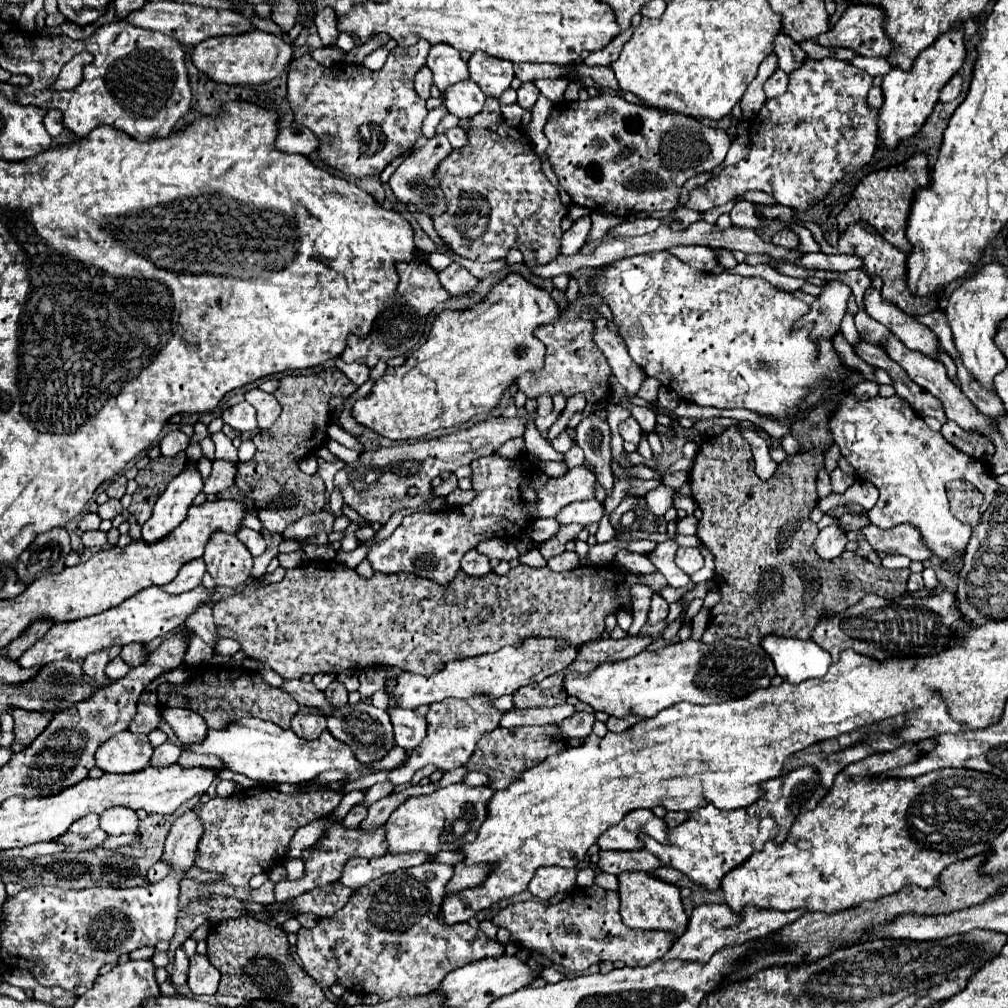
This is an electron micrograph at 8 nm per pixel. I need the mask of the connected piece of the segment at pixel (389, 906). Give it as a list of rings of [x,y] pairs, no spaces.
[[[424,863],[418,867],[408,867],[374,879],[370,885],[360,887],[352,893],[350,901],[340,909],[340,915],[324,917],[312,929],[298,931],[296,953],[302,961],[304,971],[322,987],[342,985],[352,993],[374,993],[382,1001],[392,997],[416,997],[436,991],[440,981],[448,971],[460,969],[466,963],[480,959],[498,959],[504,955],[504,945],[496,939],[488,939],[480,929],[470,927],[468,923],[446,925],[440,923],[440,899],[444,899],[446,885],[454,873],[452,865]]]

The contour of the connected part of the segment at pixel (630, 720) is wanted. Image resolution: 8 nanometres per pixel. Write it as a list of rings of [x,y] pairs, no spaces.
[[[626,715],[624,719],[618,719],[618,717],[610,717],[608,721],[606,721],[606,725],[608,725],[608,729],[612,731],[612,733],[622,733],[622,731],[626,731],[626,729],[630,729],[634,723],[638,723],[640,721],[640,717],[636,717],[636,715]]]

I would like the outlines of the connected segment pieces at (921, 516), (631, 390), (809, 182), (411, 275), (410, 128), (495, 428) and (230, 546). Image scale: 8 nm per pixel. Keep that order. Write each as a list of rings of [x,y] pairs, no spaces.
[[[848,395],[840,401],[836,415],[832,415],[832,433],[842,457],[854,467],[856,478],[874,483],[880,491],[878,503],[868,511],[876,527],[890,529],[900,523],[910,523],[920,529],[922,543],[940,561],[952,563],[964,555],[972,527],[950,513],[946,483],[964,479],[982,493],[996,493],[1000,485],[988,463],[962,453],[948,443],[942,433],[932,431],[898,395],[888,399],[874,397],[868,401],[856,401]]]
[[[596,329],[594,341],[600,347],[600,351],[606,355],[606,359],[614,371],[614,377],[628,391],[628,395],[634,397],[640,391],[640,387],[648,375],[644,373],[644,369],[638,363],[632,361],[626,345],[622,343],[624,339],[620,335],[614,335],[608,329]]]
[[[806,57],[802,67],[790,73],[790,83],[784,95],[768,99],[756,115],[756,125],[750,125],[750,153],[736,165],[726,167],[716,179],[696,187],[686,203],[688,209],[698,213],[724,205],[746,191],[758,189],[774,195],[774,199],[792,209],[808,209],[812,201],[820,201],[828,195],[830,187],[846,173],[854,173],[864,167],[878,145],[878,111],[866,103],[866,95],[872,87],[872,77],[854,67],[850,61],[840,59],[810,59]]]
[[[428,261],[398,263],[398,275],[400,275],[398,303],[388,307],[376,319],[372,335],[368,339],[356,339],[356,335],[348,337],[348,345],[340,357],[344,363],[364,363],[368,367],[374,367],[378,361],[388,361],[398,355],[408,355],[420,347],[428,315],[438,303],[448,299],[448,291],[442,287],[436,271],[428,265]]]
[[[302,3],[299,4],[296,19],[304,27],[309,27],[306,44],[293,47],[292,63],[288,67],[286,99],[296,123],[302,123],[318,137],[318,157],[326,165],[352,177],[380,175],[392,159],[408,151],[422,135],[422,121],[426,119],[428,109],[426,101],[414,91],[414,75],[426,63],[430,43],[420,39],[412,47],[394,47],[388,53],[384,67],[378,71],[350,63],[322,67],[310,55],[310,52],[323,45]]]
[[[488,417],[486,421],[466,429],[466,431],[458,431],[452,435],[444,435],[438,439],[430,439],[430,441],[418,441],[418,443],[404,443],[398,447],[384,447],[378,451],[366,451],[360,455],[360,459],[356,463],[346,463],[344,469],[340,469],[336,473],[334,485],[340,489],[344,503],[354,509],[358,515],[362,515],[366,521],[370,521],[372,525],[380,523],[386,525],[388,519],[402,509],[418,509],[424,507],[428,501],[434,499],[432,495],[432,479],[442,475],[444,471],[456,471],[458,467],[470,465],[474,459],[484,457],[484,455],[492,455],[502,443],[506,443],[512,437],[520,437],[524,433],[524,423],[526,419],[514,417],[514,419],[504,419],[504,417]]]
[[[216,531],[206,545],[204,561],[218,587],[238,589],[250,579],[252,555],[236,535]]]

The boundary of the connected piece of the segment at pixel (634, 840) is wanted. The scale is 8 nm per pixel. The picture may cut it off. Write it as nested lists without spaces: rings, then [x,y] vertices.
[[[636,809],[624,815],[624,819],[618,825],[610,825],[598,837],[596,845],[600,849],[614,849],[614,851],[642,849],[644,845],[638,839],[642,831],[646,831],[656,841],[666,843],[666,823],[660,817],[656,817],[650,809]]]

